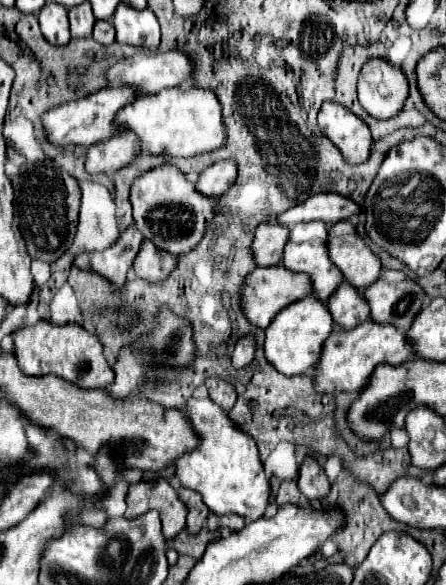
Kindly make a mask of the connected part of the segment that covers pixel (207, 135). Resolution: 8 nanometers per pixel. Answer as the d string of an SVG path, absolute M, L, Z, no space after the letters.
M195 85L189 89L171 87L155 95L139 95L119 111L117 123L121 125L121 131L135 131L141 139L141 149L149 149L155 155L169 153L171 157L195 157L217 151L227 141L221 101L215 91Z

